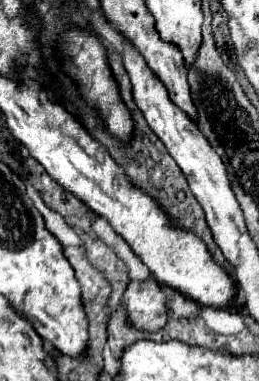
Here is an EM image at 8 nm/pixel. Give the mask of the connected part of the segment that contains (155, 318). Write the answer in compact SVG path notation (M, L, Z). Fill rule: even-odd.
M130 282L122 306L126 308L128 324L142 332L156 332L166 324L166 294L156 282Z

